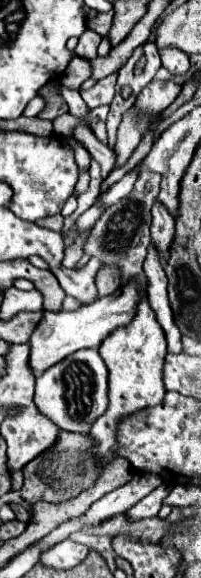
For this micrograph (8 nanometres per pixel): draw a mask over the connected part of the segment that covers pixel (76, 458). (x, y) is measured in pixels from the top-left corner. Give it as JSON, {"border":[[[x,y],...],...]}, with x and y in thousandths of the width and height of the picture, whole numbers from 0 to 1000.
{"border":[[[308,747],[289,751],[289,765],[269,765],[239,779],[179,789],[179,796],[139,799],[109,817],[119,817],[119,841],[109,841],[109,865],[139,872],[179,872],[199,865],[219,869],[328,869],[348,862],[378,862],[398,851],[458,844],[498,824],[507,799],[478,792],[448,775],[468,772],[448,751],[358,751],[358,747]]]}

